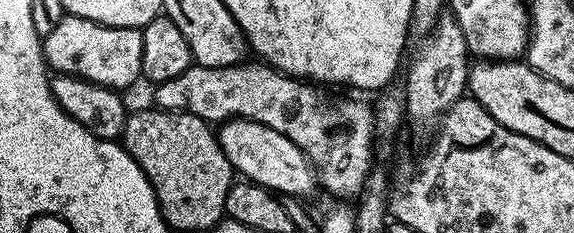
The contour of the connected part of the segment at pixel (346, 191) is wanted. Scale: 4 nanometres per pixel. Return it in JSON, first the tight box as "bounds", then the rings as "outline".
{"bounds":[153,60,375,200],"outline":[[[260,60],[242,61],[236,66],[224,66],[223,68],[207,68],[206,66],[192,65],[188,66],[179,76],[175,76],[175,80],[167,80],[166,82],[156,83],[155,89],[157,90],[153,94],[156,109],[159,110],[186,110],[188,114],[194,114],[203,119],[204,122],[210,124],[220,124],[222,122],[228,122],[231,118],[250,118],[252,122],[258,122],[259,124],[267,124],[267,128],[275,128],[275,132],[283,132],[283,136],[287,136],[287,140],[291,140],[291,144],[295,144],[295,148],[299,148],[307,156],[307,160],[312,164],[313,169],[317,171],[317,180],[322,187],[325,186],[333,194],[338,194],[338,199],[349,200],[354,196],[360,195],[365,189],[365,177],[371,173],[371,167],[373,162],[373,142],[375,143],[375,110],[372,105],[369,106],[365,102],[360,102],[357,98],[341,98],[338,102],[329,103],[325,98],[317,98],[318,87],[310,84],[308,81],[300,78],[290,78],[288,74],[282,74],[279,70],[274,70],[271,66],[266,66],[264,62]]]}

